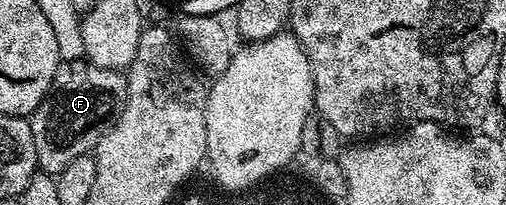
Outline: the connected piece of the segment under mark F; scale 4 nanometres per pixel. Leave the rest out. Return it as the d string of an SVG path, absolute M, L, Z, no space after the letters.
M85 59L63 61L52 79L50 90L46 92L46 98L39 103L36 111L28 118L36 143L38 169L43 173L57 175L60 171L64 171L64 167L68 167L68 163L72 163L72 159L90 153L97 146L99 136L112 128L114 120L124 111L127 99L128 83L125 72L96 67Z

